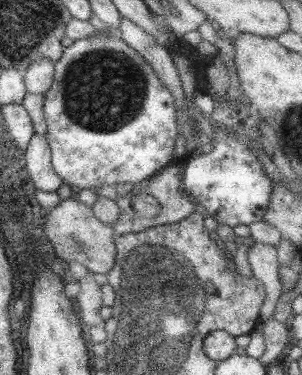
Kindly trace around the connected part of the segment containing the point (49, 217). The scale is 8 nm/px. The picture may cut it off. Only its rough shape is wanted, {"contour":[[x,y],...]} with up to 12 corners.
{"contour":[[76,198],[46,212],[57,257],[106,274],[115,233]]}

